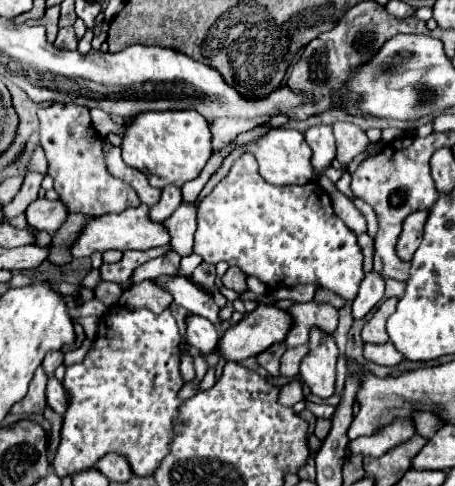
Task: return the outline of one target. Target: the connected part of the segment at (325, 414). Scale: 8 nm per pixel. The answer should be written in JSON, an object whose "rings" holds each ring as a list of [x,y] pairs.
{"rings":[[[306,402],[306,408],[310,412],[314,412],[318,418],[332,418],[332,412],[334,412],[334,406],[328,406],[328,404],[312,404],[312,402]]]}

